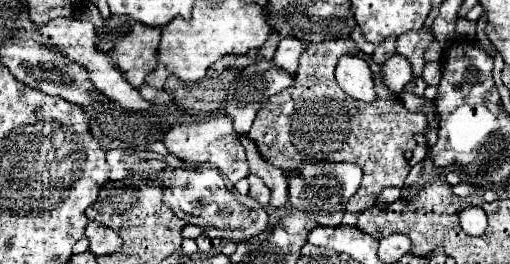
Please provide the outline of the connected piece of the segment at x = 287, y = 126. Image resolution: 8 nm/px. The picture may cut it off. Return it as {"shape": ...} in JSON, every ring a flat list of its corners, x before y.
{"shape":[[351,38,327,40,321,44,305,44,301,58,299,58,295,84,291,88,285,88,285,92,271,96,261,106,261,110,255,116,253,126,249,130,249,140,257,142,257,150,261,150,261,156,265,156,267,162,279,166,285,174,295,170,301,162,353,162,353,164,359,164,363,168,363,184,361,184,359,192,351,198,351,202,347,204,347,212,363,212,375,204,375,200,383,188,389,188,389,186,403,188,405,176,409,174,409,168,411,168,409,162,405,160,405,152,413,150,417,146,413,136,425,130,427,116,425,116,425,110,415,110,415,112,407,110,403,106,403,102,399,100,399,96,395,92,391,92,389,88,377,88,377,100,373,104,357,102,351,96,347,96,345,92,339,92,337,82,335,82,335,66,343,54,367,58,367,64,373,64,375,82,381,82,379,74,381,74,383,66,375,64,371,56,357,50,357,46]]}

